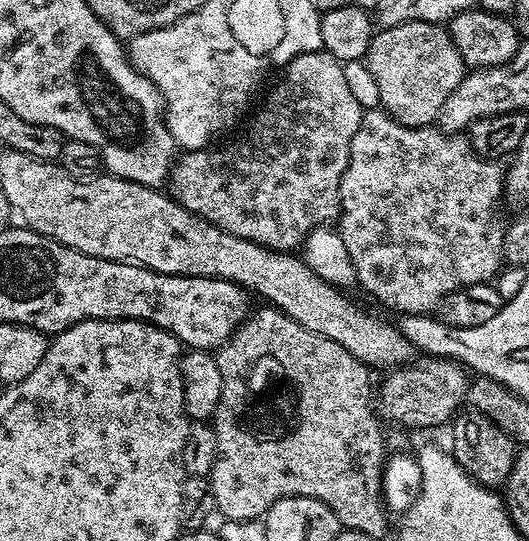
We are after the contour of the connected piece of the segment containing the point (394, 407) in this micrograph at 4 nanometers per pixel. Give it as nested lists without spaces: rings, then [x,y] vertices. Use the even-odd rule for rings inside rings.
[[[431,357],[419,361],[394,368],[384,374],[386,377],[379,391],[378,404],[381,403],[385,408],[386,415],[393,423],[409,431],[433,429],[436,425],[448,426],[465,405],[465,392],[470,378],[466,370],[450,358]]]

